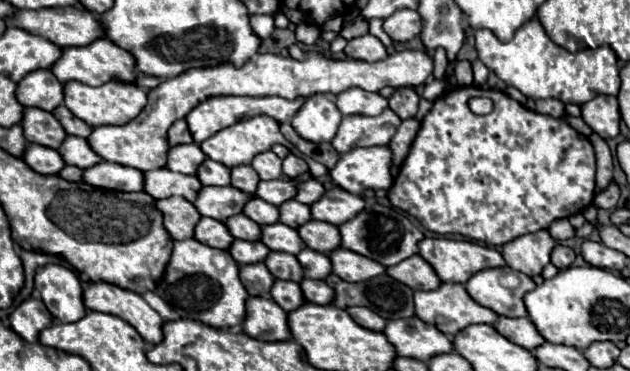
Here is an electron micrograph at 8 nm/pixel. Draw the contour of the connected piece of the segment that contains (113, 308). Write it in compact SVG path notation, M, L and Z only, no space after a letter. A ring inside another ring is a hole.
M91 283L85 289L83 299L87 309L117 315L131 323L149 345L163 341L163 319L139 293L121 289L111 283Z

